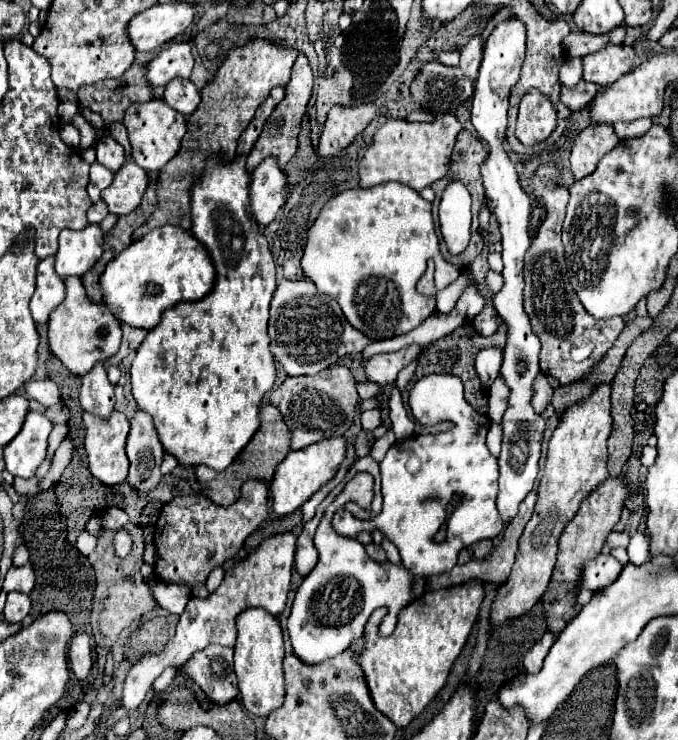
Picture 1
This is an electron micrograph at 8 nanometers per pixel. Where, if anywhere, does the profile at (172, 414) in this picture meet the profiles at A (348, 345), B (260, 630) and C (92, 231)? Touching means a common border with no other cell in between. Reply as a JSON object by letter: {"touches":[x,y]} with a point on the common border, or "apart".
{"A":{"touches":[267,324]},"B":"apart","C":"apart"}

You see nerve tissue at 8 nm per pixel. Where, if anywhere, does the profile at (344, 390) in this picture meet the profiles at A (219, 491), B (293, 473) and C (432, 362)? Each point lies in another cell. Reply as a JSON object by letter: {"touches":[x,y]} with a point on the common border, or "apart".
{"A":{"touches":[285,422]},"B":{"touches":[318,442]},"C":"apart"}

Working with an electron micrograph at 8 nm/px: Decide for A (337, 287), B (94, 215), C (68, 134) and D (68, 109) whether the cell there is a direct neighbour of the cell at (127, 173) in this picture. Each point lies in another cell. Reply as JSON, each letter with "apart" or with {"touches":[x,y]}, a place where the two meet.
{"A":"apart","B":{"touches":[106,205]},"C":"apart","D":"apart"}

